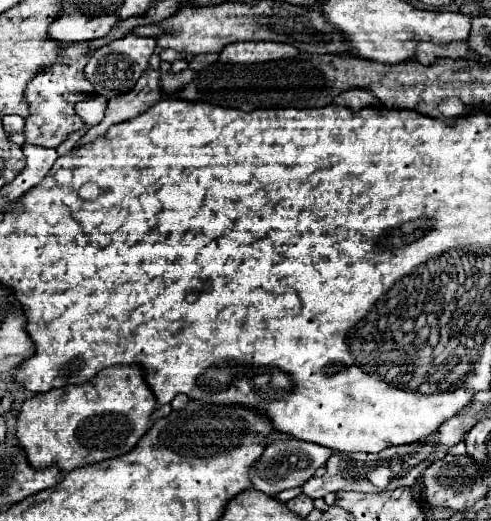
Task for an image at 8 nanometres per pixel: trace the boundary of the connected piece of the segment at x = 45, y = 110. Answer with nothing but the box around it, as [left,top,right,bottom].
[23,43,93,147]

